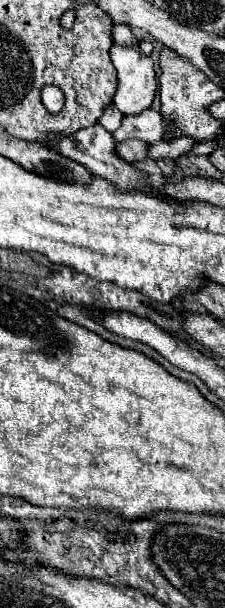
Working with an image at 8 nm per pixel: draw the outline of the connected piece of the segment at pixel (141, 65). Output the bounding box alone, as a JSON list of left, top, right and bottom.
[110,44,156,114]

